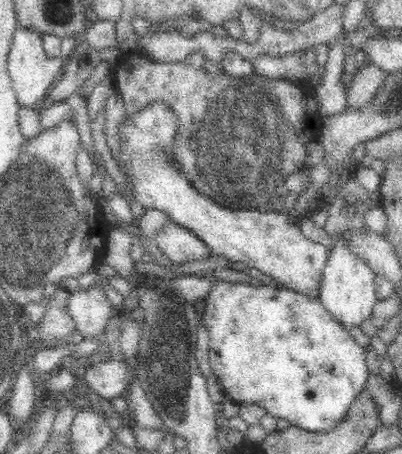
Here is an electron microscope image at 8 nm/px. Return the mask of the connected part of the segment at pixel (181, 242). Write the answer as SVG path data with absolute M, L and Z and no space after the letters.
M169 220L154 236L157 247L173 263L182 264L193 260L204 260L211 254L208 245L192 231Z

